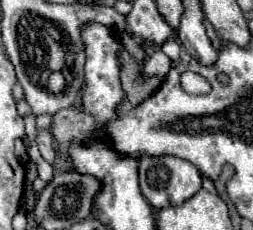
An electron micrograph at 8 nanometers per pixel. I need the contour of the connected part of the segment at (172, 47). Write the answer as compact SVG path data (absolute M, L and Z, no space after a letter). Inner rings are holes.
M168 40L168 42L164 42L164 44L154 44L154 48L162 50L164 54L168 54L168 58L170 58L172 62L178 62L178 56L180 56L180 44L178 44L178 42Z

